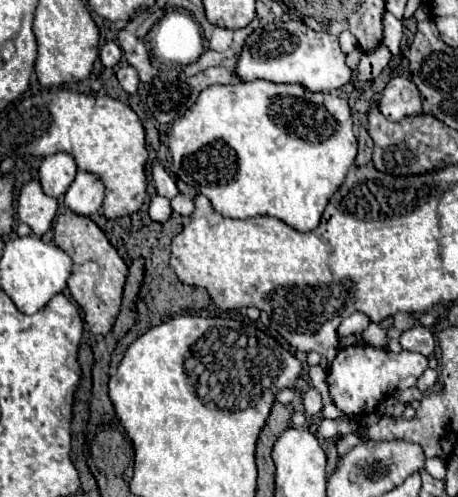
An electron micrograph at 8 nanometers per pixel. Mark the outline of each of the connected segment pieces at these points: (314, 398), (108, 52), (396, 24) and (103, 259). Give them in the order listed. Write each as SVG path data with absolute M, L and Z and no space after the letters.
M308 389L302 403L304 403L304 411L308 417L316 417L322 411L322 397L316 389Z
M108 41L102 49L100 49L100 59L102 59L102 65L104 67L114 67L120 63L122 59L122 49L114 43L114 41Z
M384 11L382 25L384 25L382 43L384 43L390 51L398 51L398 47L400 47L400 39L404 37L404 27L402 27L402 21L398 21L392 13Z
M66 209L56 217L54 223L54 243L64 249L74 261L74 271L68 279L68 289L76 303L84 309L86 323L90 325L90 331L94 335L106 335L116 315L120 313L120 301L122 301L122 289L128 275L128 267L124 259L118 255L118 251L110 245L104 231L90 219L76 215L74 211Z

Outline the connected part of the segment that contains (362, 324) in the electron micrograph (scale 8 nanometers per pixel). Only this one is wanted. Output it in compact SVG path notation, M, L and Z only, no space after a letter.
M352 313L350 317L346 317L342 321L342 325L338 327L338 335L346 337L346 335L360 335L366 327L370 325L370 319L364 313Z

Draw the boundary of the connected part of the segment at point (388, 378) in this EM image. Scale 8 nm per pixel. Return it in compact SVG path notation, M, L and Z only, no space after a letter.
M352 345L338 351L332 367L328 371L328 387L334 405L348 415L372 413L380 399L390 397L394 391L408 389L416 385L418 375L428 367L426 357L410 351L390 353L382 347L372 345Z

